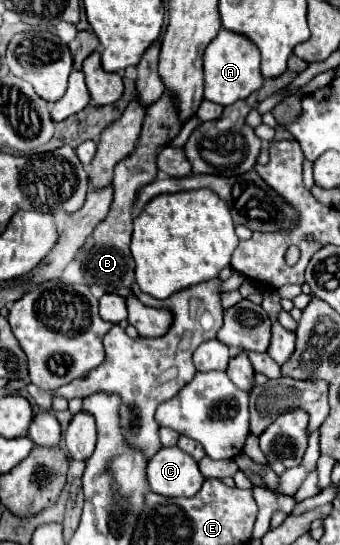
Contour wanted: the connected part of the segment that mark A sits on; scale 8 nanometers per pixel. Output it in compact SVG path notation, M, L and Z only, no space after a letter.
M220 31L216 39L210 41L204 53L204 99L218 105L232 105L238 99L246 99L250 93L258 91L264 83L260 75L260 51L244 39L244 35L232 35L232 31Z

